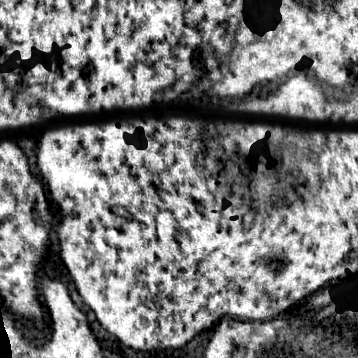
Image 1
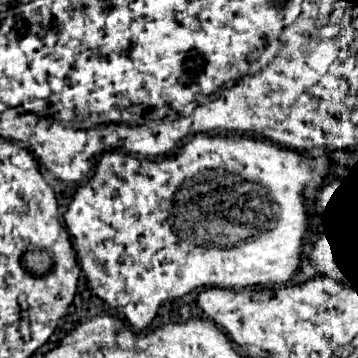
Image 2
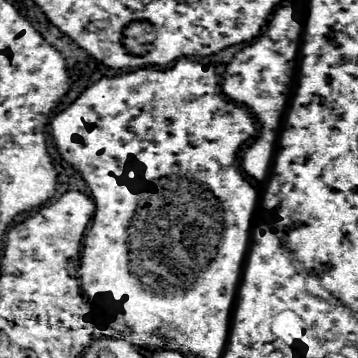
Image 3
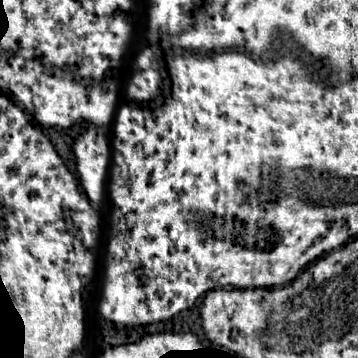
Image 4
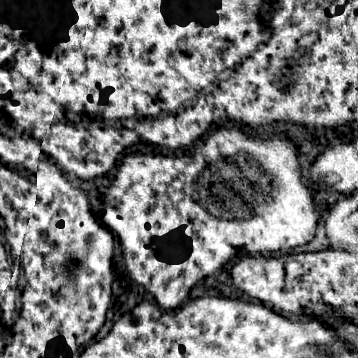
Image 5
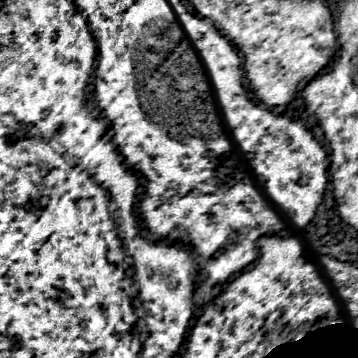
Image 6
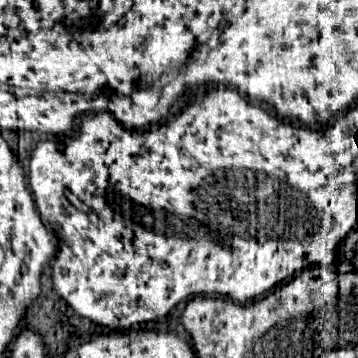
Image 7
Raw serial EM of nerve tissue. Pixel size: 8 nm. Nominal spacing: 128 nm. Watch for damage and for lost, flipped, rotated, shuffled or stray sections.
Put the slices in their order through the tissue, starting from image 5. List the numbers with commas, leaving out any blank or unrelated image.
5, 2, 3, 6, 7, 4, 1

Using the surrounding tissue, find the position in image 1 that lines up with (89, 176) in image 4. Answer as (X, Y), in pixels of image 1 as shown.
(66, 181)

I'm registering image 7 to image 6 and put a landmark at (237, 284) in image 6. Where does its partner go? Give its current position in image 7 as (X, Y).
(29, 184)

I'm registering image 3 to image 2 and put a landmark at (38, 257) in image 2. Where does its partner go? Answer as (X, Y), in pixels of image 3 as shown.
(144, 38)

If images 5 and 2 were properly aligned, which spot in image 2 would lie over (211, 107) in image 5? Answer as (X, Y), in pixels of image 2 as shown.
(202, 129)

